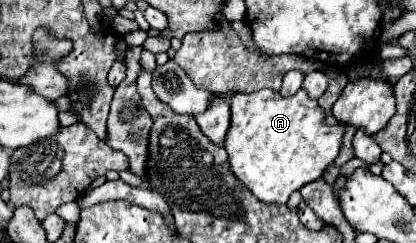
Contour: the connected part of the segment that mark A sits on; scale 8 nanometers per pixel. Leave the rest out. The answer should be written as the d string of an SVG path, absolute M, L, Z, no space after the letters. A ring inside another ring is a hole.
M274 90L236 94L230 100L230 110L232 128L224 142L230 168L262 202L288 202L294 190L318 180L342 148L344 126L328 126L326 112L304 90L298 90L290 98Z

